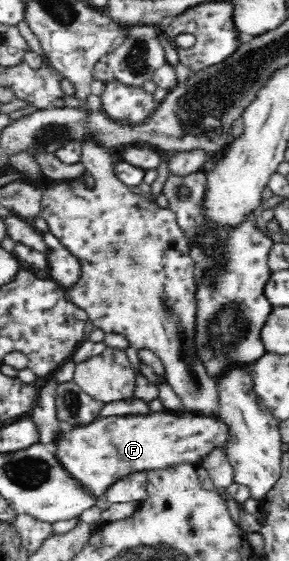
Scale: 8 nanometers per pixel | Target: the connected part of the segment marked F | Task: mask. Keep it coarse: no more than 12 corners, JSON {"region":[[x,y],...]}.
{"region":[[98,417],[53,438],[61,470],[95,500],[165,464],[199,466],[225,423]]}

